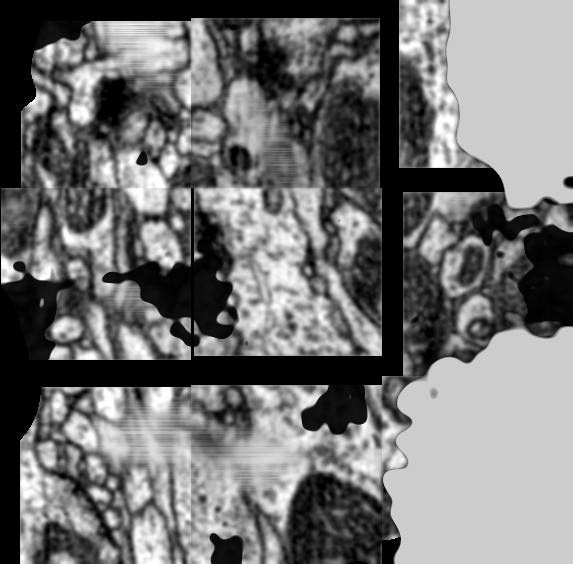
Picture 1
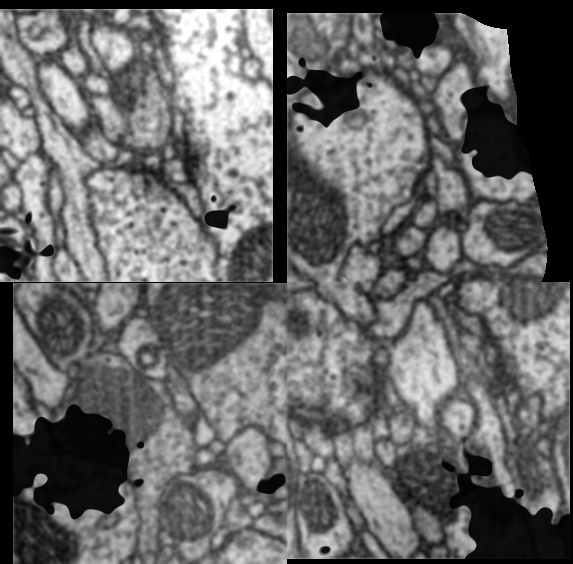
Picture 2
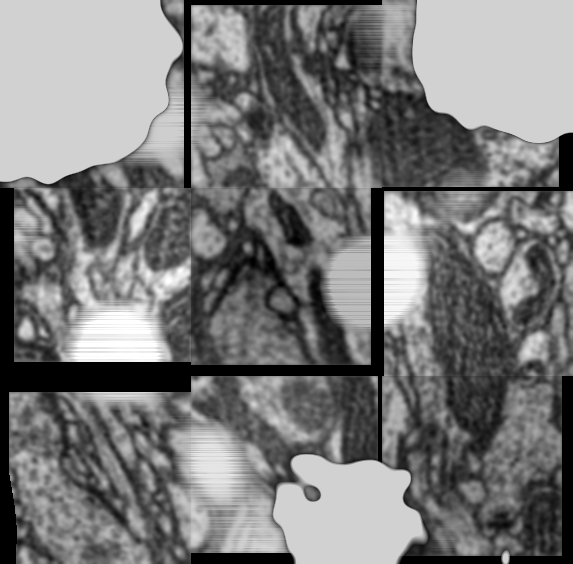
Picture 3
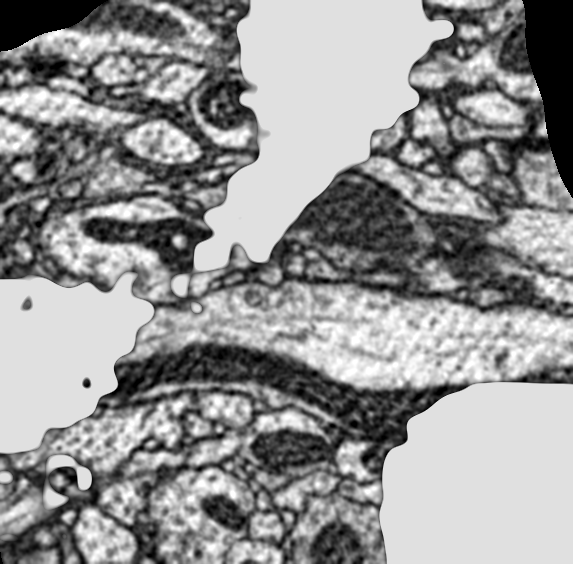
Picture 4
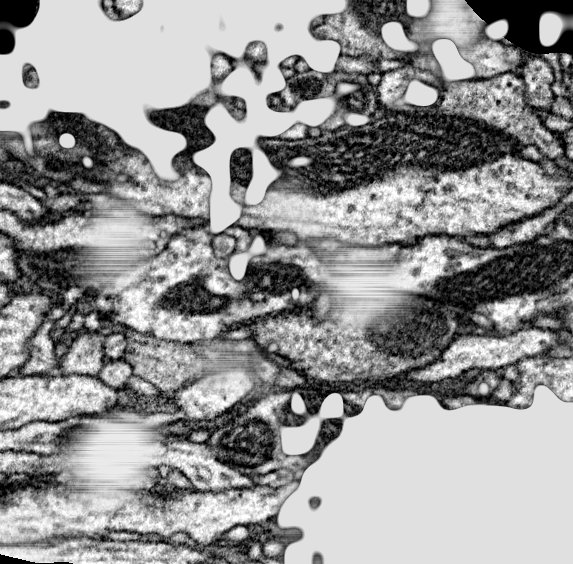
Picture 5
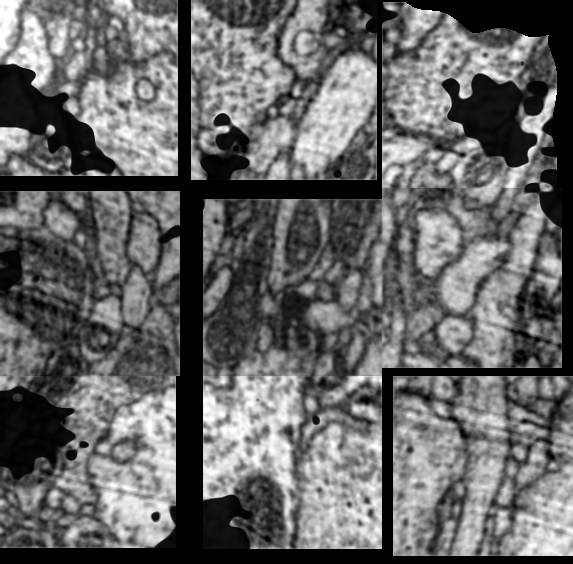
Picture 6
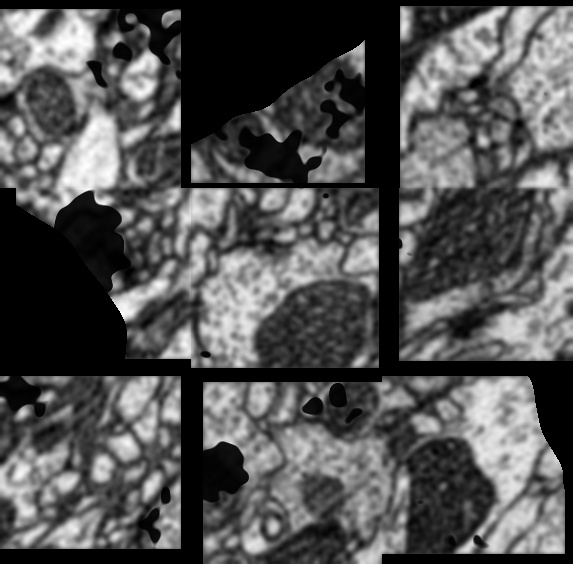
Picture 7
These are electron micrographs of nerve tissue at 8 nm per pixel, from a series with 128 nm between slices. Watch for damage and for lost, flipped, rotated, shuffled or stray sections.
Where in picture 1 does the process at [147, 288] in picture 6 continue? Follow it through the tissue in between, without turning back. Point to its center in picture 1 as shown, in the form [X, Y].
[465, 266]

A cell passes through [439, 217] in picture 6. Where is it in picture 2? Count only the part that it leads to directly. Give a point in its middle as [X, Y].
[42, 33]

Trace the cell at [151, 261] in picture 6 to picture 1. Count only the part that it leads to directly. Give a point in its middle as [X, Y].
[439, 238]

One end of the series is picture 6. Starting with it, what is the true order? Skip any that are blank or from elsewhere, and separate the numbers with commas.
6, 2, 1, 7, 3, 5, 4

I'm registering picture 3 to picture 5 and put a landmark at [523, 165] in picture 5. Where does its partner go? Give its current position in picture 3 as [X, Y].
[474, 482]

